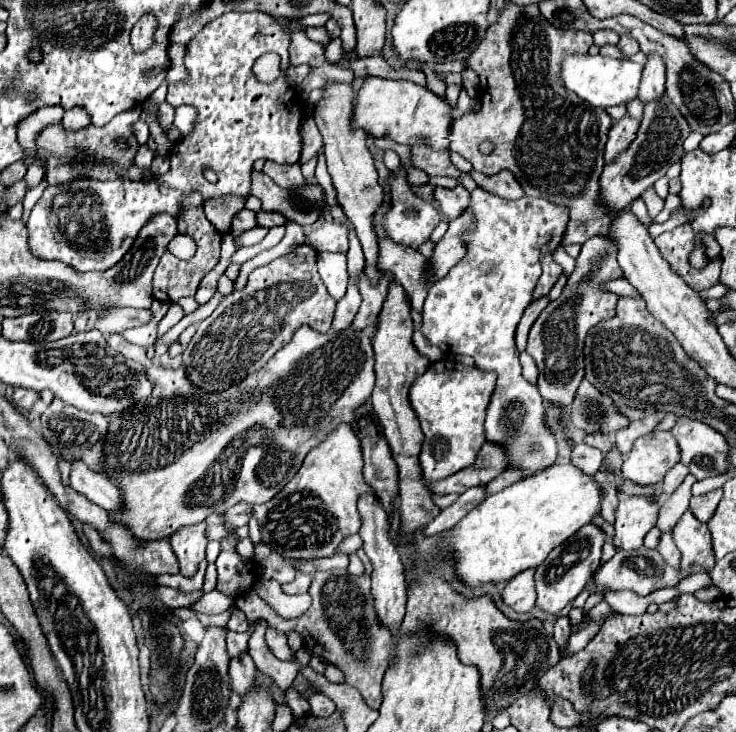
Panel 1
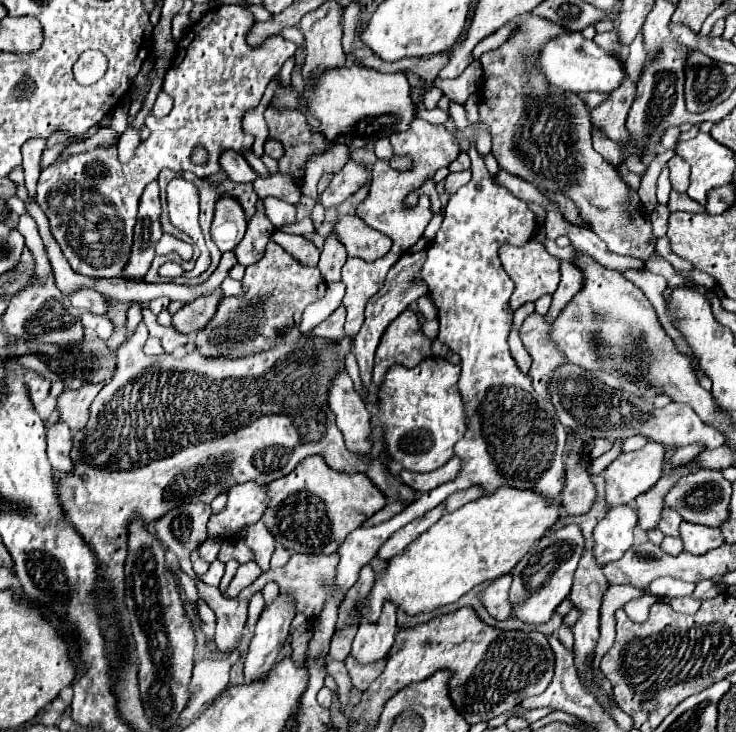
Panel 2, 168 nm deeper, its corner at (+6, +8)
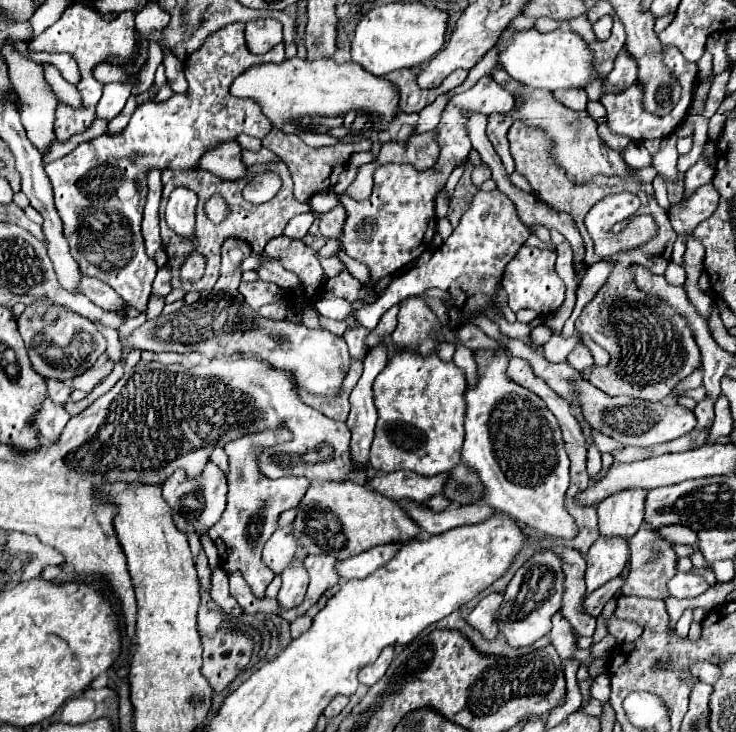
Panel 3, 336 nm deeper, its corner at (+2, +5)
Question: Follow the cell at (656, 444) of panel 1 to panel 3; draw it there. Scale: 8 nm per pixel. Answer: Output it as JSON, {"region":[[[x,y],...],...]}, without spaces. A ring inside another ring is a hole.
{"region":[[[625,489],[599,503],[599,531],[605,537],[631,537],[643,525],[647,489]]]}

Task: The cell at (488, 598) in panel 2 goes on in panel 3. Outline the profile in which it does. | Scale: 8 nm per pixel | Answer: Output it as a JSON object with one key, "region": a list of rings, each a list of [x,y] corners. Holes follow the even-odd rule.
{"region":[[[489,593],[479,601],[479,605],[469,613],[467,623],[477,627],[485,639],[495,639],[499,635],[499,625],[495,619],[497,609],[503,603],[503,593]]]}

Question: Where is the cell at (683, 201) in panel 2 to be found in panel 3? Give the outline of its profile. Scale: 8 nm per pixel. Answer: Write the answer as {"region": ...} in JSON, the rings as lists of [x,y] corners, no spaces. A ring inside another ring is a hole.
{"region":[[[669,135],[661,141],[661,151],[657,155],[653,155],[653,167],[657,169],[657,173],[665,175],[671,183],[679,181],[679,171],[677,171],[677,149],[675,149],[677,137]]]}

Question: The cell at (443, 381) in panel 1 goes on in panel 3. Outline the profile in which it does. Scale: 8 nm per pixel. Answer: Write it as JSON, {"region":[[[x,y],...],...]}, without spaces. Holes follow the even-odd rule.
{"region":[[[411,351],[393,353],[389,365],[373,383],[379,421],[369,465],[385,473],[409,469],[427,477],[451,471],[461,461],[459,453],[465,437],[465,401],[461,401],[461,393],[465,393],[465,389],[465,371],[453,361],[445,363],[437,355],[421,357]]]}

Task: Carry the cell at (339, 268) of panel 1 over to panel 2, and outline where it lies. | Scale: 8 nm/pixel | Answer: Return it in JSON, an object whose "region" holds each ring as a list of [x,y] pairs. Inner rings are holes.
{"region":[[[341,282],[327,284],[327,294],[319,302],[315,302],[313,306],[307,306],[303,320],[301,320],[301,326],[299,326],[299,332],[305,334],[311,328],[315,328],[321,320],[329,318],[337,310],[337,306],[341,306],[343,294],[345,294],[345,286]]]}

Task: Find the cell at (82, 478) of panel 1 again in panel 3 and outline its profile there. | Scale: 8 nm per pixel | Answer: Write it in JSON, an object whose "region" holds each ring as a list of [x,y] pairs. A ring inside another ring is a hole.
{"region":[[[45,399],[45,405],[41,405],[41,413],[37,413],[37,429],[47,443],[57,443],[61,429],[65,429],[69,419],[71,415],[63,409],[63,405]]]}

